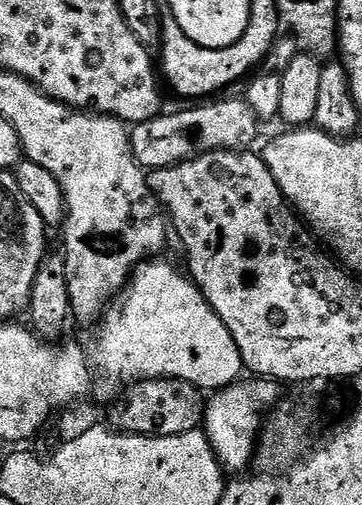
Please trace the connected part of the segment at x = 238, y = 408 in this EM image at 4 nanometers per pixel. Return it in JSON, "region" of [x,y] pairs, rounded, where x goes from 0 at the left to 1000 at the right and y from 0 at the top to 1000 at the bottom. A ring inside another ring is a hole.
{"region":[[[696,749],[688,754],[688,760],[655,756],[630,768],[588,774],[564,810],[558,851],[575,861],[591,899],[608,909],[610,929],[633,927],[641,939],[671,937],[699,917],[713,865],[724,855],[718,814],[727,808],[760,810],[776,798],[776,762],[765,754],[727,749]]]}

